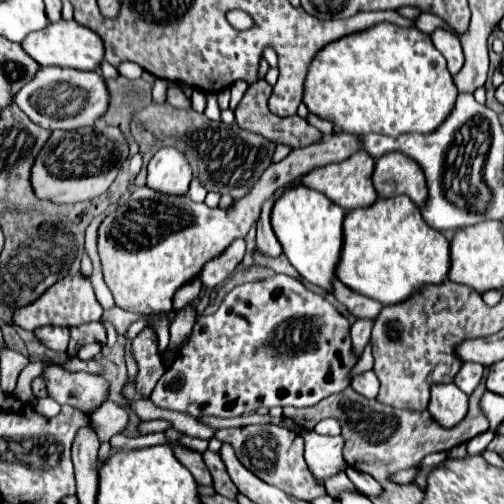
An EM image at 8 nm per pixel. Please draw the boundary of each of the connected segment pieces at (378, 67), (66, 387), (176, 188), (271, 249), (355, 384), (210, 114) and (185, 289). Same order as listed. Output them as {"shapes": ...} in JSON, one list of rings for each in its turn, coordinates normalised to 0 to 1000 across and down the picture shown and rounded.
{"shapes":[[[[762,42],[738,50],[734,58],[683,69],[639,93],[611,133],[599,204],[615,224],[659,240],[687,264],[758,264],[790,272],[798,264],[821,260],[857,264],[857,256],[865,256],[865,248],[873,248],[873,240],[881,240],[881,232],[889,232],[889,224],[897,220],[905,188],[909,185],[897,169],[897,149],[885,137],[881,109],[857,89],[853,69],[829,62],[825,54],[802,58]]],[[[91,724],[95,780],[119,804],[139,804],[171,823],[214,792],[214,756],[179,740],[135,740],[119,724]]],[[[317,296],[294,323],[290,367],[329,387],[369,387],[381,359],[373,319],[353,296]]],[[[552,375],[544,391],[536,391],[528,403],[524,403],[524,415],[520,415],[520,427],[512,435],[512,466],[508,466],[508,498],[528,506],[528,510],[556,510],[560,506],[560,490],[556,482],[548,478],[548,466],[540,462],[540,450],[536,450],[536,419],[540,419],[540,407],[548,399],[548,391],[556,391],[556,379],[563,375]]],[[[726,736],[718,744],[706,744],[698,752],[698,772],[714,784],[722,784],[726,792],[746,792],[750,788],[750,748],[742,744],[742,736]]],[[[409,185],[411,206],[405,226],[421,240],[437,240],[437,216],[429,185]]],[[[385,550],[385,558],[373,558],[369,565],[361,565],[353,577],[349,577],[349,597],[345,597],[345,617],[357,617],[361,609],[377,605],[381,597],[393,593],[401,577],[401,558],[393,550]]]]}

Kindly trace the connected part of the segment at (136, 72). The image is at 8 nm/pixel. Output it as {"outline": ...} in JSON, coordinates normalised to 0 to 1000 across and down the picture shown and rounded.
{"outline":[[[246,121],[246,125],[234,129],[234,145],[238,145],[242,153],[250,153],[250,157],[278,157],[282,141],[286,141],[286,137],[282,137],[278,129],[262,125],[262,121]]]}

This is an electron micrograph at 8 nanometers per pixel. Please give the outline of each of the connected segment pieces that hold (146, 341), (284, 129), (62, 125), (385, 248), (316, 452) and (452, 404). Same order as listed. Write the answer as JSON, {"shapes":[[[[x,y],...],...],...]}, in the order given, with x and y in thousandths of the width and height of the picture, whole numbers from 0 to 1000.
{"shapes":[[[[286,649],[262,677],[262,700],[274,716],[274,744],[270,744],[270,772],[294,788],[310,768],[313,752],[329,736],[321,724],[321,708],[310,692],[310,661],[302,649]]],[[[516,157],[508,161],[504,169],[492,173],[484,196],[476,200],[476,208],[468,212],[468,244],[476,256],[488,256],[488,260],[500,260],[500,264],[512,264],[520,272],[528,272],[532,280],[540,284],[560,284],[560,288],[571,288],[571,292],[607,292],[615,284],[627,284],[639,276],[639,264],[627,256],[627,252],[611,252],[611,240],[591,232],[591,228],[579,228],[579,232],[552,232],[544,224],[536,224],[532,216],[532,192],[536,192],[536,181],[540,173]]],[[[79,133],[63,161],[28,188],[32,208],[79,252],[107,256],[155,256],[187,248],[214,216],[214,177],[206,157],[190,141],[155,141],[123,133]]],[[[806,387],[750,395],[734,411],[687,419],[679,458],[683,458],[683,470],[679,470],[683,482],[679,482],[675,518],[663,538],[667,554],[687,569],[694,569],[698,577],[726,585],[734,593],[746,593],[758,605],[786,605],[790,597],[802,597],[802,589],[810,589],[817,573],[833,565],[873,565],[873,558],[881,558],[889,546],[893,482],[873,458],[841,446],[841,435],[833,431],[833,415]]],[[[599,855],[599,867],[607,875],[607,919],[631,962],[643,962],[651,946],[690,931],[690,919],[679,907],[683,871],[675,863],[643,867],[627,855]]],[[[901,760],[857,764],[849,815],[881,847],[909,843],[929,819],[929,784],[917,780]]]]}

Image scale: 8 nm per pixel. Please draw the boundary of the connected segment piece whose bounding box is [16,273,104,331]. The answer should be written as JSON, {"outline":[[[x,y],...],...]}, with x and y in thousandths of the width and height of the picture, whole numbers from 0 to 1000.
{"outline":[[[155,542],[151,550],[131,550],[127,558],[119,558],[119,565],[107,565],[103,573],[95,573],[95,581],[87,581],[87,589],[79,589],[79,597],[67,597],[63,605],[56,605],[56,613],[40,613],[40,621],[32,621],[32,645],[52,657],[67,657],[67,653],[91,649],[91,645],[155,649],[167,641],[194,637],[202,629],[202,621],[206,621],[206,613],[187,589],[179,554],[171,554]]]}

